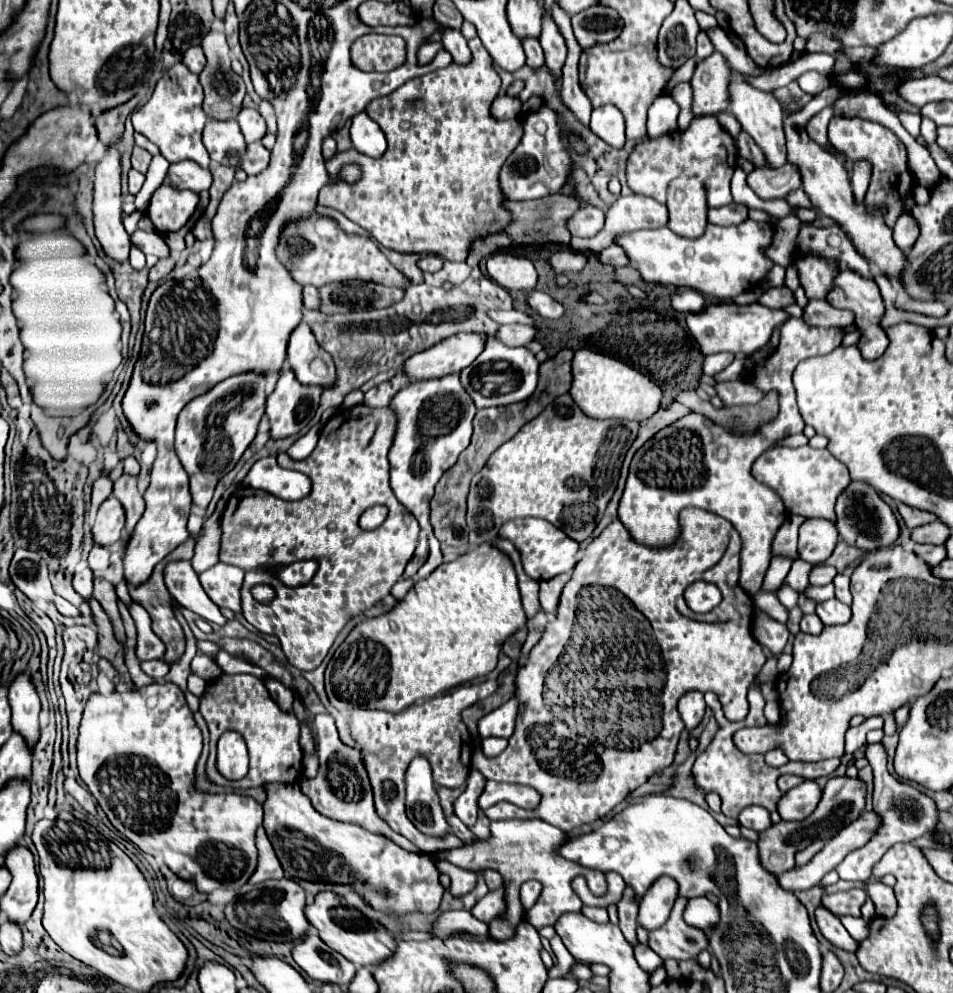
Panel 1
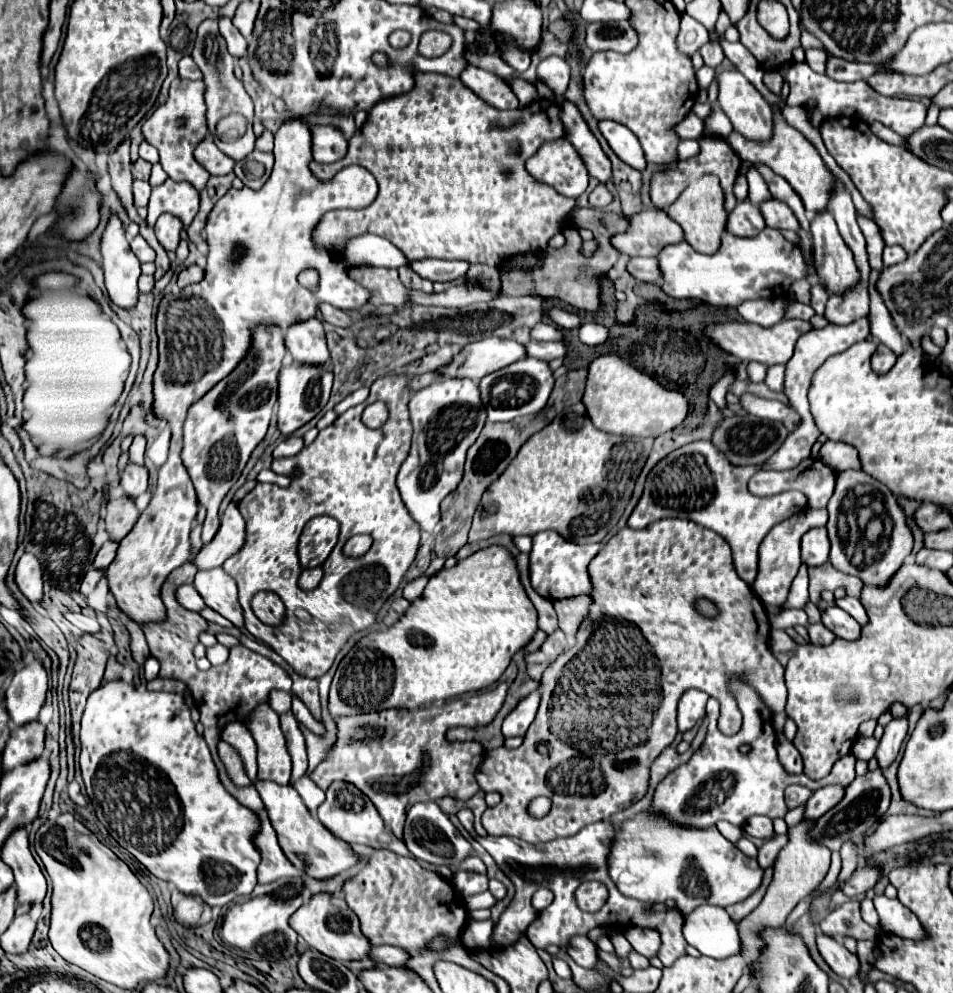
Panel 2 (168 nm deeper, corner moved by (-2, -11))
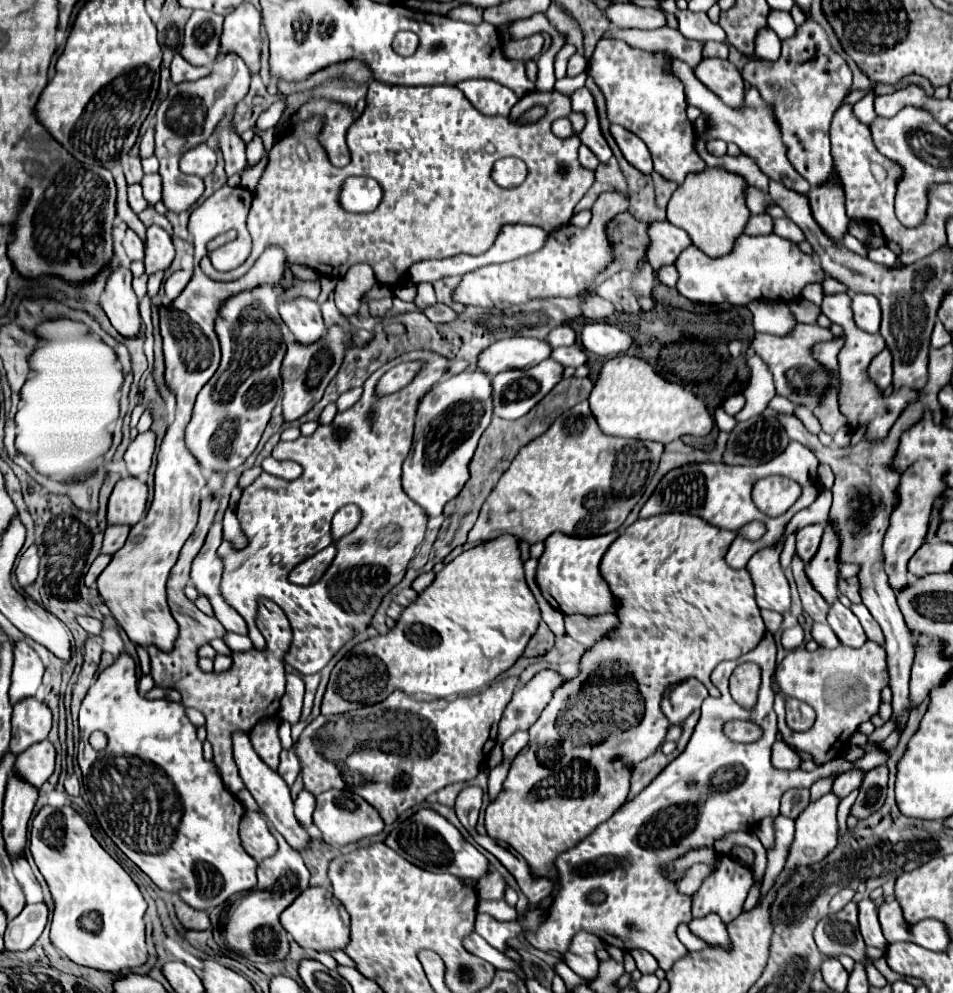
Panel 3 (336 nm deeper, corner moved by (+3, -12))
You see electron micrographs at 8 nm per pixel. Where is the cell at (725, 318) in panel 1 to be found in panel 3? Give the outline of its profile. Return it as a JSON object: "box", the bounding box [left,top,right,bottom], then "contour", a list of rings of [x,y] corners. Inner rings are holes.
{"box":[752,323,840,409],"contour":[[[798,323],[794,333],[786,335],[786,337],[756,333],[752,347],[764,359],[770,373],[774,375],[776,395],[790,399],[794,405],[804,405],[804,407],[812,409],[812,407],[816,407],[816,403],[820,403],[820,399],[824,399],[824,391],[828,391],[828,387],[840,389],[840,377],[832,375],[826,367],[820,367],[820,363],[816,363],[816,359],[812,355],[812,347],[816,343],[830,341],[830,339],[834,339],[834,333],[830,329],[824,329],[820,325]]]}

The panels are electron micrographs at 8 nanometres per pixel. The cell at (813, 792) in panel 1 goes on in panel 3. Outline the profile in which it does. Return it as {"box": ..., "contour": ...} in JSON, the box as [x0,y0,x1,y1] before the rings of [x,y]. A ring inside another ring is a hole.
{"box":[832,771,866,799],"contour":[[[846,771],[842,773],[832,787],[832,793],[836,793],[840,799],[844,799],[846,795],[850,795],[856,787],[860,787],[860,783],[864,781],[866,771]]]}

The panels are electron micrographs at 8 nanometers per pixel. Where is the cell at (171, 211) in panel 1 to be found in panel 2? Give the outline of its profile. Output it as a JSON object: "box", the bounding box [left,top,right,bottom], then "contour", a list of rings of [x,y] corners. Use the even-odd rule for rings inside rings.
{"box":[155,214,183,250],"contour":[[[161,214],[157,218],[157,224],[155,224],[155,234],[157,234],[157,240],[161,242],[161,246],[165,250],[175,250],[179,240],[181,240],[181,230],[183,230],[183,222],[173,216],[173,214]]]}

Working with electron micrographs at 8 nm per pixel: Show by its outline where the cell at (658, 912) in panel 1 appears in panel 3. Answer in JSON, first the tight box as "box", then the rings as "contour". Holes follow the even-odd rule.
{"box":[630,951,658,975],"contour":[[[630,951],[630,953],[632,953],[632,957],[634,957],[634,961],[636,961],[636,967],[638,967],[638,971],[640,971],[642,975],[656,973],[658,963],[656,963],[656,959],[654,959],[648,951]]]}

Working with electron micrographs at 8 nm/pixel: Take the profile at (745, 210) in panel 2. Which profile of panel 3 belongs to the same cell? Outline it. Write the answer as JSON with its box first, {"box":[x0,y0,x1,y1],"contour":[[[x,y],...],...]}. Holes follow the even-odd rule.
{"box":[746,215,774,235],"contour":[[[752,215],[746,231],[748,235],[770,235],[774,231],[774,219],[770,215]]]}

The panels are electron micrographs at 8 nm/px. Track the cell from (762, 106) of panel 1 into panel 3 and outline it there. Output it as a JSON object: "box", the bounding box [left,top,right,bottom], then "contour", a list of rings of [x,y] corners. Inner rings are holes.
{"box":[694,57,744,107],"contour":[[[720,57],[702,59],[696,65],[694,75],[712,93],[716,93],[726,105],[730,105],[730,107],[742,107],[744,81],[742,81],[740,71],[728,59],[720,59]]]}

